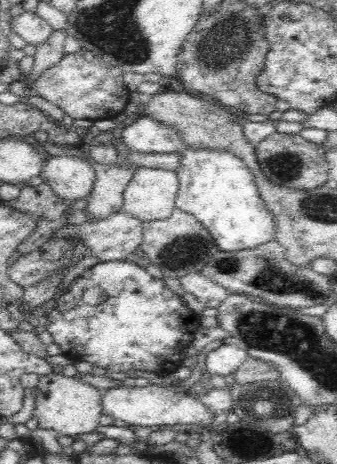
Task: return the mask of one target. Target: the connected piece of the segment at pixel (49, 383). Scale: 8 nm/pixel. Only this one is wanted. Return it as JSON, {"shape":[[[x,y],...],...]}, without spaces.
{"shape":[[[51,373],[40,377],[36,386],[36,405],[32,418],[37,420],[38,428],[53,430],[61,436],[81,436],[95,433],[102,416],[101,391],[93,385],[79,381],[77,376],[65,377]]]}

